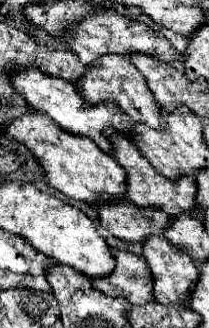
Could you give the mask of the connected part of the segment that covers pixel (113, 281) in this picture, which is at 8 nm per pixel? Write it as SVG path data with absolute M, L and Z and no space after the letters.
M112 249L112 255L116 261L114 271L106 277L92 279L92 287L110 297L122 295L132 305L144 305L152 301L152 277L146 261L140 255L124 249Z

